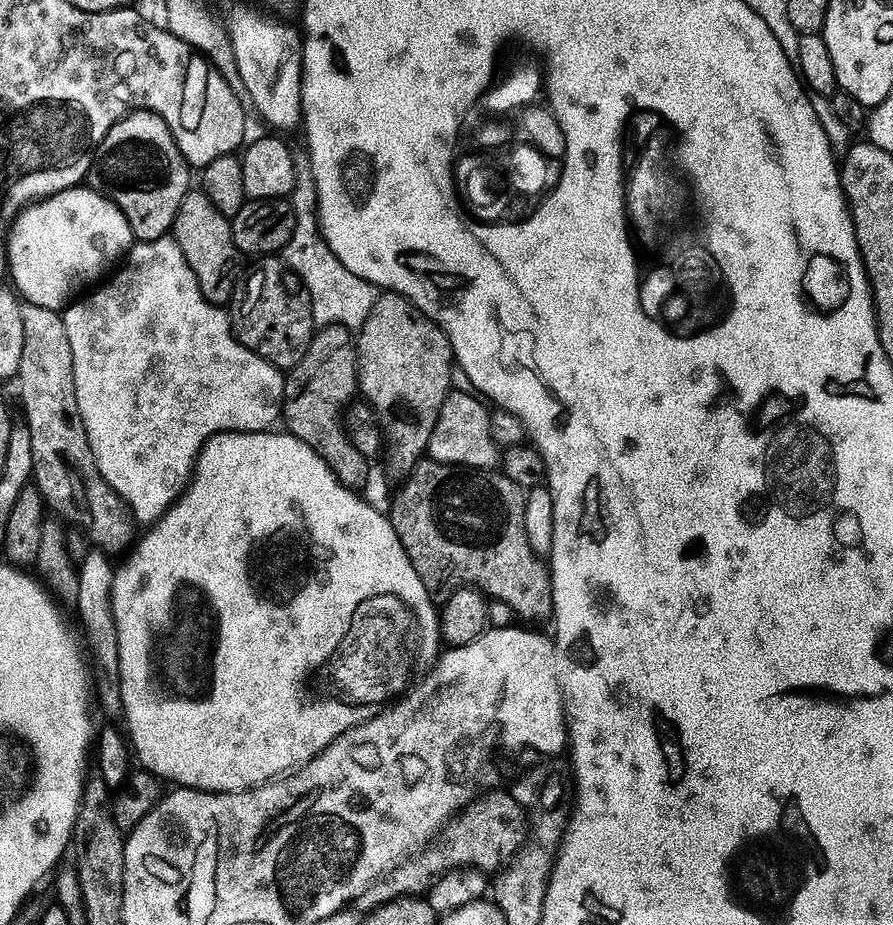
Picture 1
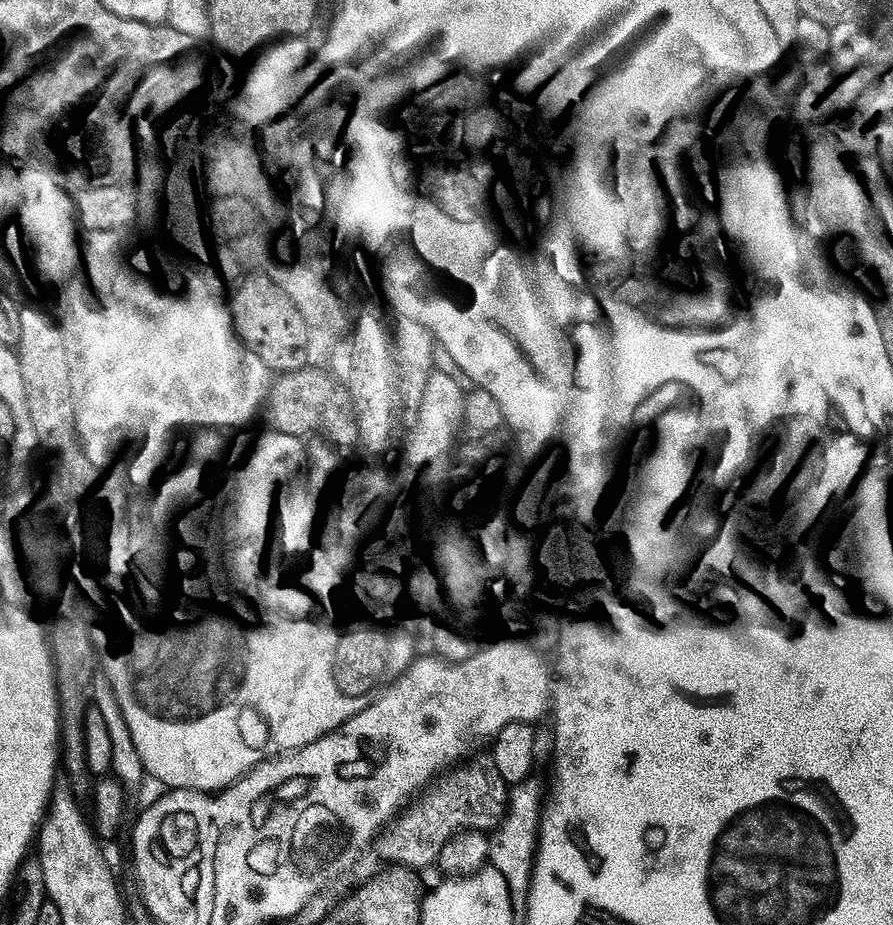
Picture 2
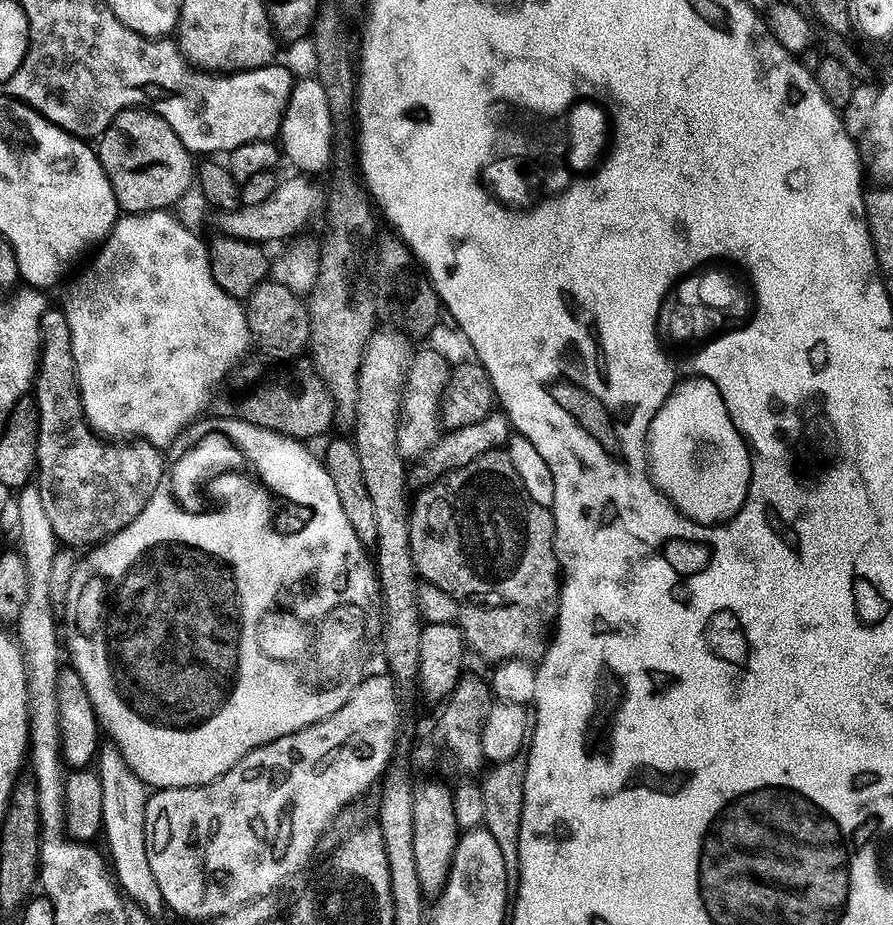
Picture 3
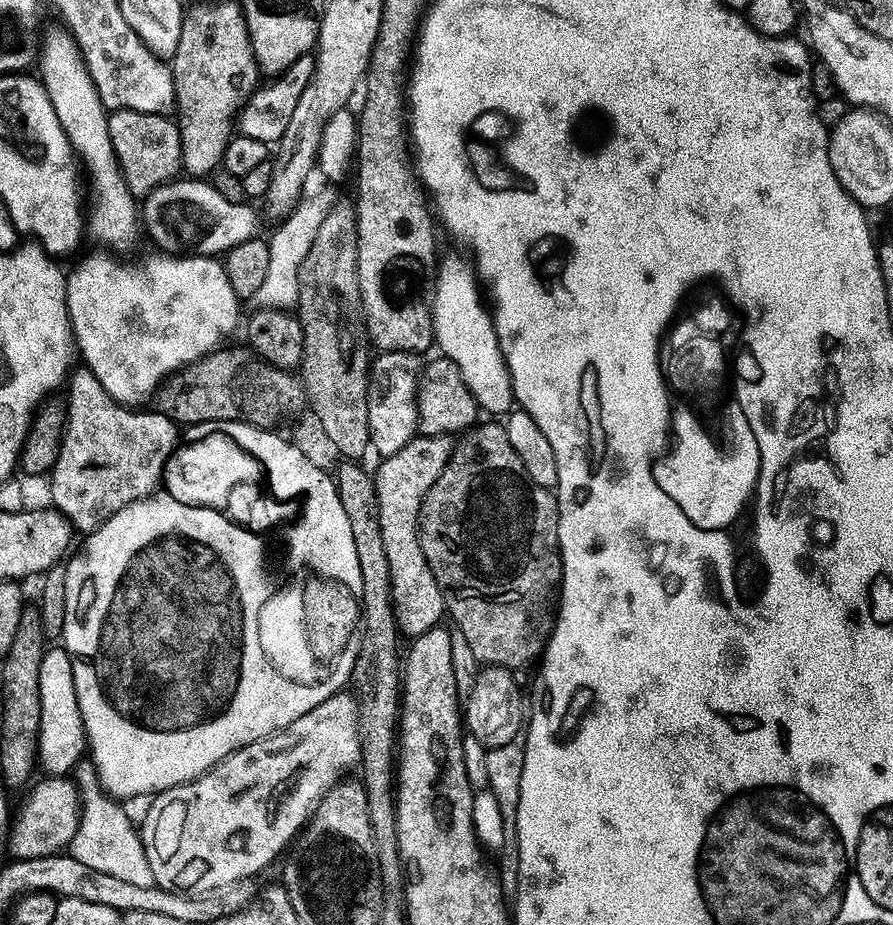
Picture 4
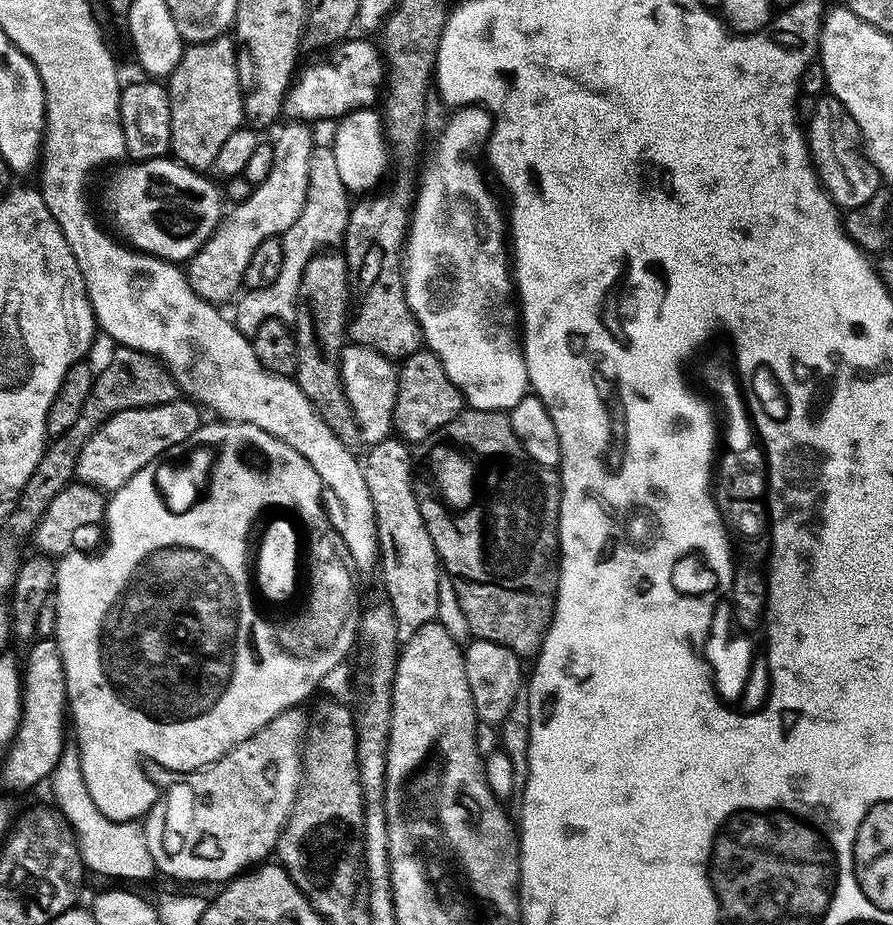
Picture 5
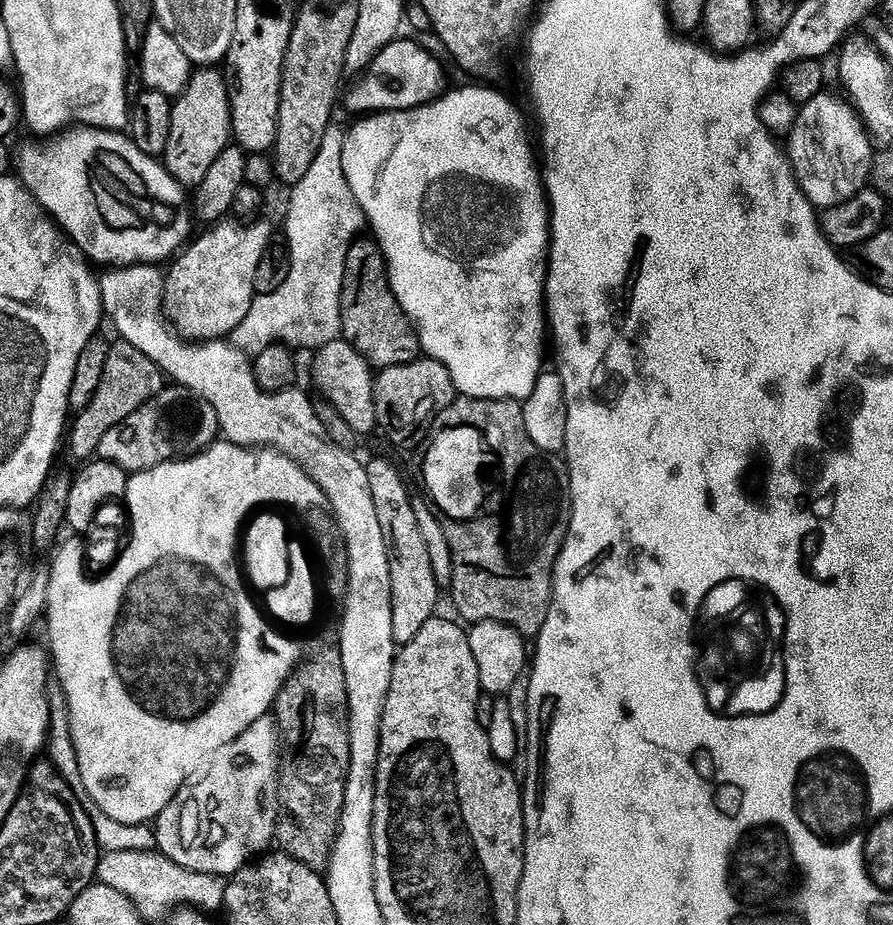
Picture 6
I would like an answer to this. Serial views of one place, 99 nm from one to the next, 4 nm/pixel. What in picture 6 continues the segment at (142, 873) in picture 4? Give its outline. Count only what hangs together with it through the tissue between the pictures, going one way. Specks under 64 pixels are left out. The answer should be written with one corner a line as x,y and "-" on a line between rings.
50,676
46,684
48,706
48,738
46,754
52,765
63,776
63,780
74,790
75,796
82,800
83,808
94,826
97,845
105,851
114,849
153,849
156,845
155,831
148,824
126,824
106,815
93,800
87,797
84,784
81,782
81,771
78,770
77,754
74,751
73,738
70,734
68,703
60,681

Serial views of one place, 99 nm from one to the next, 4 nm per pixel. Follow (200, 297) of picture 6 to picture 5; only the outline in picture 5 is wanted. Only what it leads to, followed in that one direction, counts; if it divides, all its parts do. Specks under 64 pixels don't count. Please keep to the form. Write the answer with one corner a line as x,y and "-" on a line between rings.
284,122
279,128
276,142
271,145
273,162
269,166
268,176
259,181
260,185
257,183
253,187
247,198
235,205
236,209
229,216
227,213
223,217
219,227
212,232
212,237
187,261
188,283
209,302
224,300
232,295
235,297
241,291
245,272
259,244
272,237
283,237
284,232
298,222
304,203
308,200
308,175
314,147
312,132
308,129
311,127
304,122

